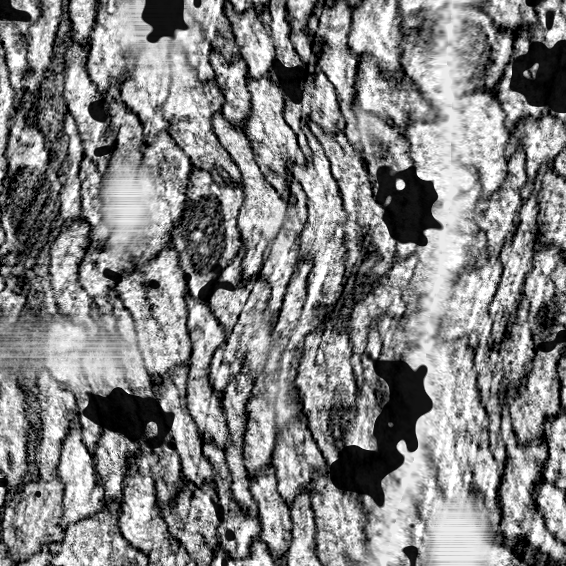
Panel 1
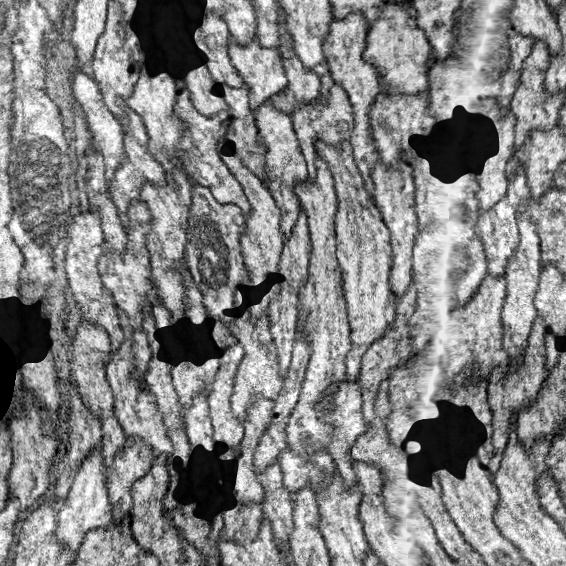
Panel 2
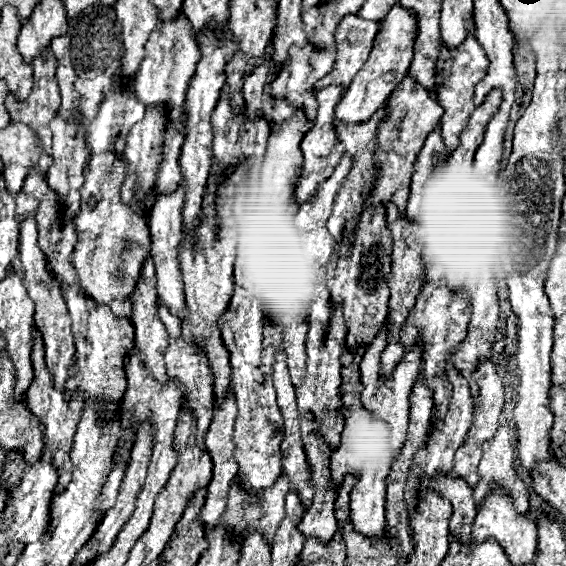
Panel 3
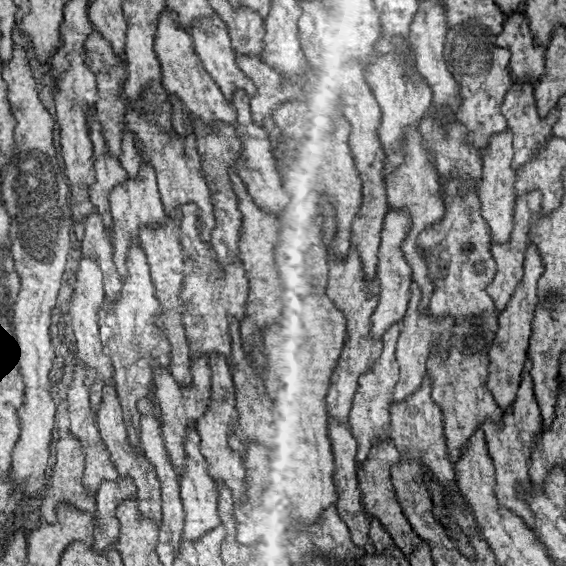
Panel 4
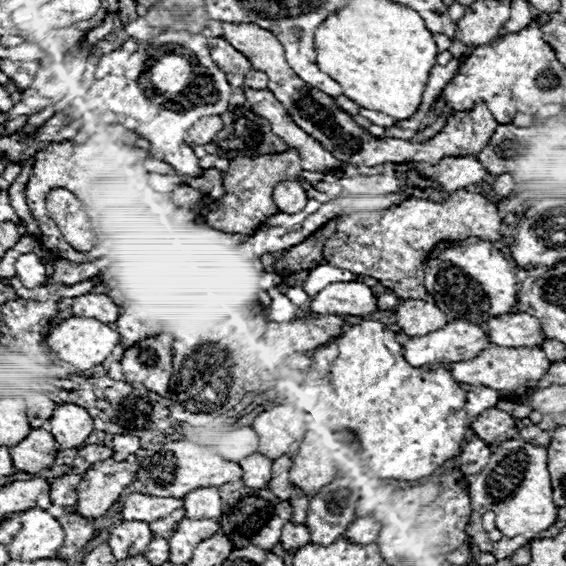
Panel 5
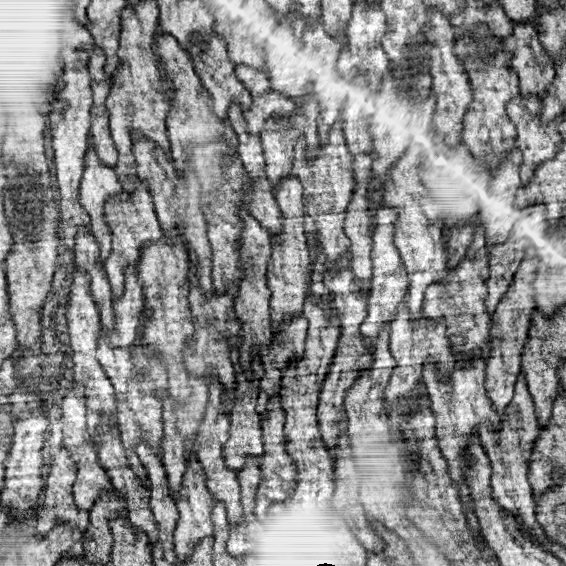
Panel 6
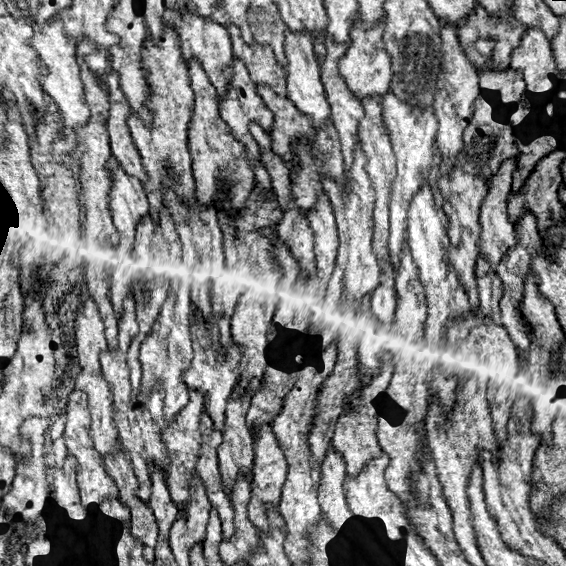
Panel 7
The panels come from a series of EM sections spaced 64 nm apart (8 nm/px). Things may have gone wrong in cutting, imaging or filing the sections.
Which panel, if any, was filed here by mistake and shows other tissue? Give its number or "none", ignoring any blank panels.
5

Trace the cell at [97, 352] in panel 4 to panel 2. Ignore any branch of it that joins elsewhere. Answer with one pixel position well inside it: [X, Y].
[83, 237]

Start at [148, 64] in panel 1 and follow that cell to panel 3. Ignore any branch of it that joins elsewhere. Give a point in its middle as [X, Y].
[414, 112]

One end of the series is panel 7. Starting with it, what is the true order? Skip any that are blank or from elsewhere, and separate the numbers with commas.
7, 6, 4, 3, 2, 1

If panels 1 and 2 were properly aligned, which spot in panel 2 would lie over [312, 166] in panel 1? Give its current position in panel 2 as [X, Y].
[310, 169]

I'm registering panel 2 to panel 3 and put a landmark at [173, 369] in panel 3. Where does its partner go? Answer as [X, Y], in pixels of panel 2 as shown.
[401, 369]

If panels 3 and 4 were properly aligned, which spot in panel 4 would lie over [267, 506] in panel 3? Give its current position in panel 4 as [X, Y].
[293, 512]

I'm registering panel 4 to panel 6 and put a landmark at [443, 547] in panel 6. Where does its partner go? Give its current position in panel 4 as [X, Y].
[448, 558]

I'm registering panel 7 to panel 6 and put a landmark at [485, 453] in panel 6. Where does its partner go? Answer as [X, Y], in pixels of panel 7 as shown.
[481, 454]

